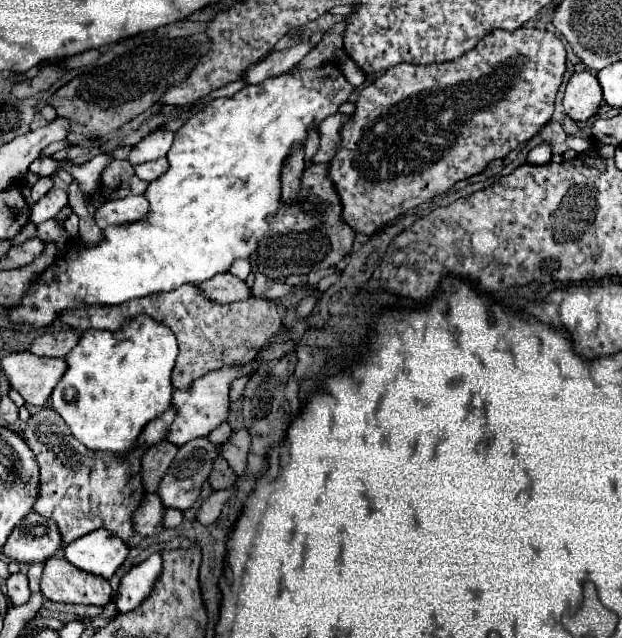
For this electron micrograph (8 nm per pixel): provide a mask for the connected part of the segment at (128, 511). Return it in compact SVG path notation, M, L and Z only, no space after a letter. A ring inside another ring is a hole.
M170 407L166 413L150 421L140 433L136 445L122 457L108 451L86 451L86 447L82 447L82 443L78 443L74 435L70 435L70 429L66 427L66 423L62 423L60 415L54 409L40 409L30 417L26 429L22 431L22 437L38 459L42 483L34 511L58 523L64 545L100 527L112 531L124 541L136 535L134 513L146 497L140 461L150 447L166 439L174 415L178 413L174 411L174 407ZM72 487L78 489L76 497L70 495Z

